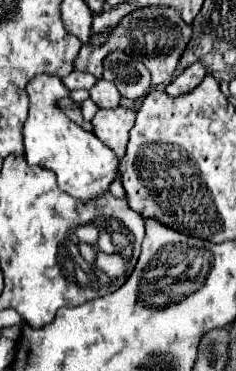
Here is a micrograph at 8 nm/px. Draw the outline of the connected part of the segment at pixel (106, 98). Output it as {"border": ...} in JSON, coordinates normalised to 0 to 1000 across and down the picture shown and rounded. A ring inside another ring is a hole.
{"border":[[[411,216],[411,226],[377,243],[386,270],[419,286],[419,291],[487,291],[504,286],[504,264],[513,253],[496,248],[496,237],[453,221],[453,216]]]}

